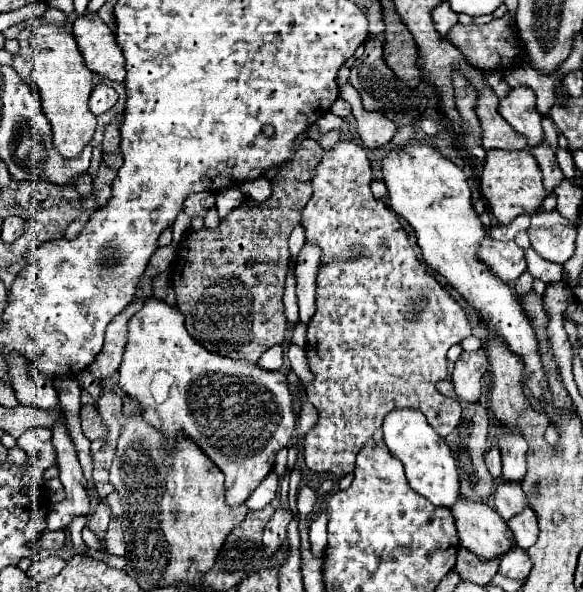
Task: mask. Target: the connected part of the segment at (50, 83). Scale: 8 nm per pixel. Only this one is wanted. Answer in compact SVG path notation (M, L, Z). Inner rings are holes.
M57 23L33 27L31 49L37 53L33 65L33 79L39 85L43 109L53 129L53 145L63 157L77 157L95 133L95 115L87 107L93 89L93 73L83 63L73 33L65 31L65 27Z

